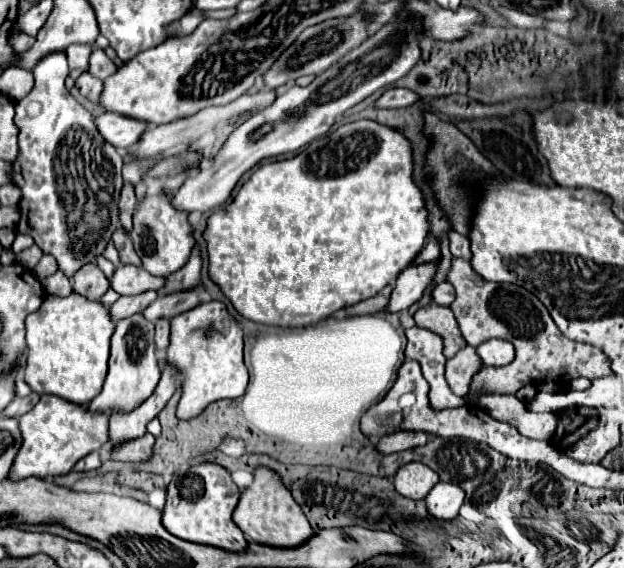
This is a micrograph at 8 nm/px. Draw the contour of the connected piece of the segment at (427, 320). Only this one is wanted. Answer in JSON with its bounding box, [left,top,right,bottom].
[415,304,467,360]

